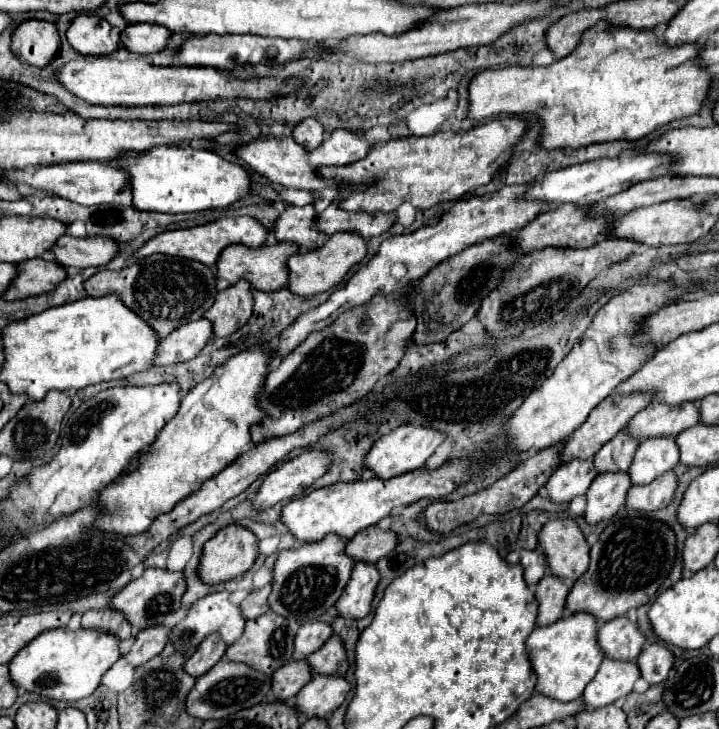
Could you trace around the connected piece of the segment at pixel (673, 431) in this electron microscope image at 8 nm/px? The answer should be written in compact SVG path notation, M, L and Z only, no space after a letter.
M698 403L696 405L680 405L680 409L672 409L672 405L648 405L646 409L642 409L640 413L636 413L632 417L632 421L628 423L628 433L632 433L632 437L638 437L638 439L662 437L662 435L676 437L680 431L684 431L696 423L700 423Z

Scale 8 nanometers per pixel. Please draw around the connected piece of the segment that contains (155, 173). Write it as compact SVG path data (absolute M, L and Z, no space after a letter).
M156 145L148 149L148 153L122 153L112 165L128 173L132 207L140 211L194 213L228 207L250 193L250 177L240 165L224 161L220 155L202 147Z

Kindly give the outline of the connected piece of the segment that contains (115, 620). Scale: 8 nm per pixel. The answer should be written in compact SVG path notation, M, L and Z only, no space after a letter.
M104 607L104 609L90 609L82 615L82 627L96 627L96 629L104 629L104 631L110 631L114 633L116 637L124 639L128 637L130 633L130 625L128 621L124 621L124 615L122 613L116 613L116 609L112 607Z

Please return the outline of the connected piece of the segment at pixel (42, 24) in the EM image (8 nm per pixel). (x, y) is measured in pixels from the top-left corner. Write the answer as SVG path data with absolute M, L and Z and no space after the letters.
M30 19L18 25L12 35L12 53L22 63L46 67L60 51L60 35L54 23Z

